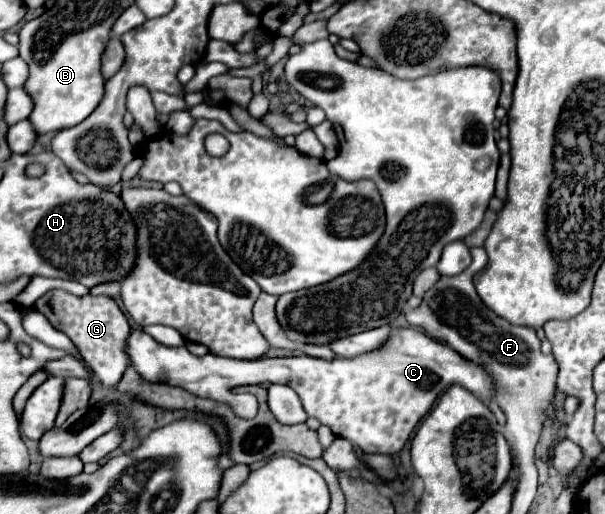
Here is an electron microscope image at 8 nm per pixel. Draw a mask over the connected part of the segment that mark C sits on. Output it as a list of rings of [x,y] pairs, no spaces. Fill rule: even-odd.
[[[137,329],[127,341],[127,353],[131,365],[147,381],[163,381],[187,389],[199,397],[211,397],[227,403],[241,418],[252,419],[258,411],[255,398],[238,396],[231,391],[235,385],[249,383],[281,383],[289,385],[301,399],[309,417],[317,417],[323,425],[329,425],[337,437],[349,439],[365,453],[393,455],[403,449],[413,427],[431,409],[439,393],[449,385],[463,385],[475,393],[481,401],[495,397],[493,381],[485,375],[481,365],[461,359],[449,345],[433,341],[417,329],[397,329],[375,351],[357,355],[353,359],[335,357],[331,361],[315,359],[309,355],[285,357],[285,359],[253,359],[239,361],[219,355],[197,357],[187,347],[165,347]]]

